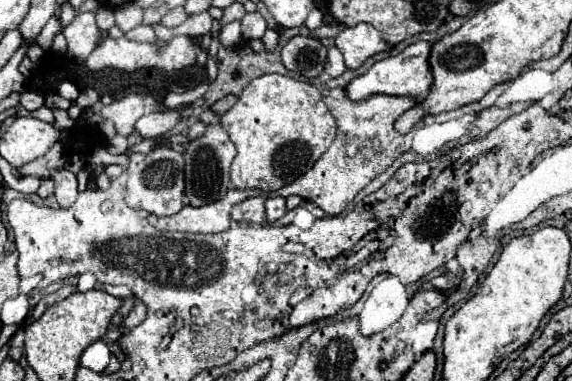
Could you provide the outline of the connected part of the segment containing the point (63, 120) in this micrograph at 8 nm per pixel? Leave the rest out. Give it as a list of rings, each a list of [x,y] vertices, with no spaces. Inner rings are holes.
[[[54,109],[54,117],[56,117],[54,125],[58,129],[72,129],[76,125],[76,121],[72,121],[64,109]]]

